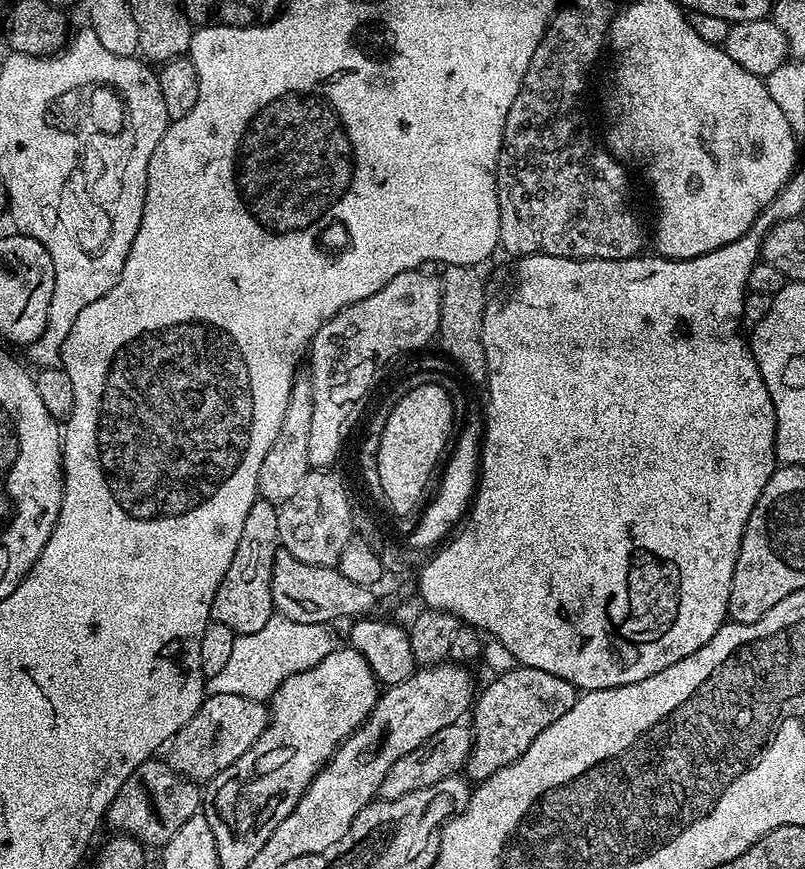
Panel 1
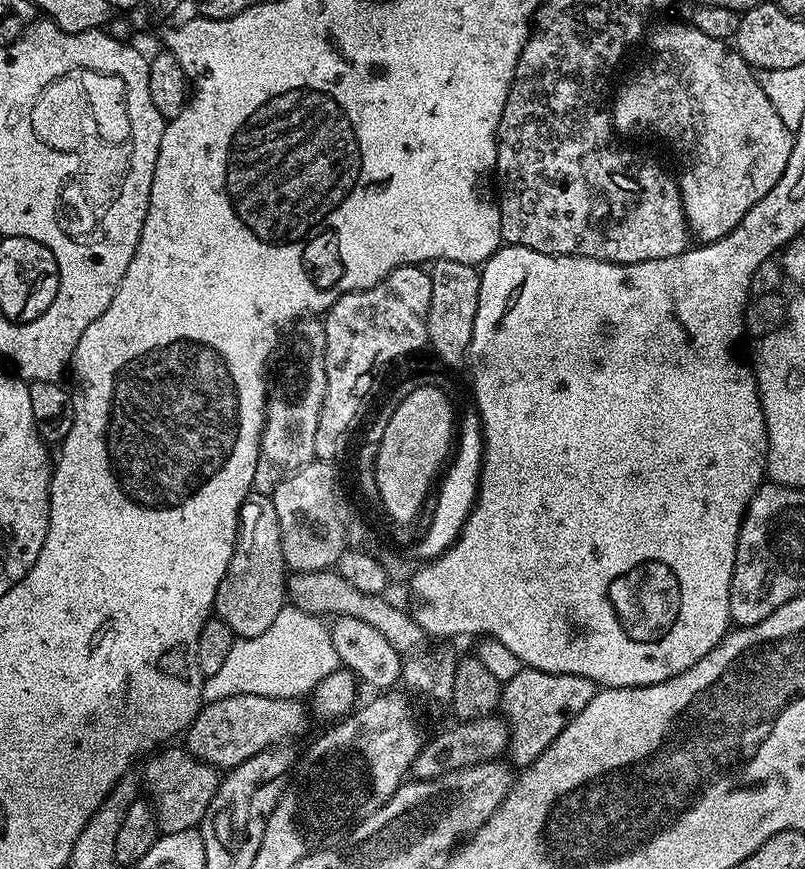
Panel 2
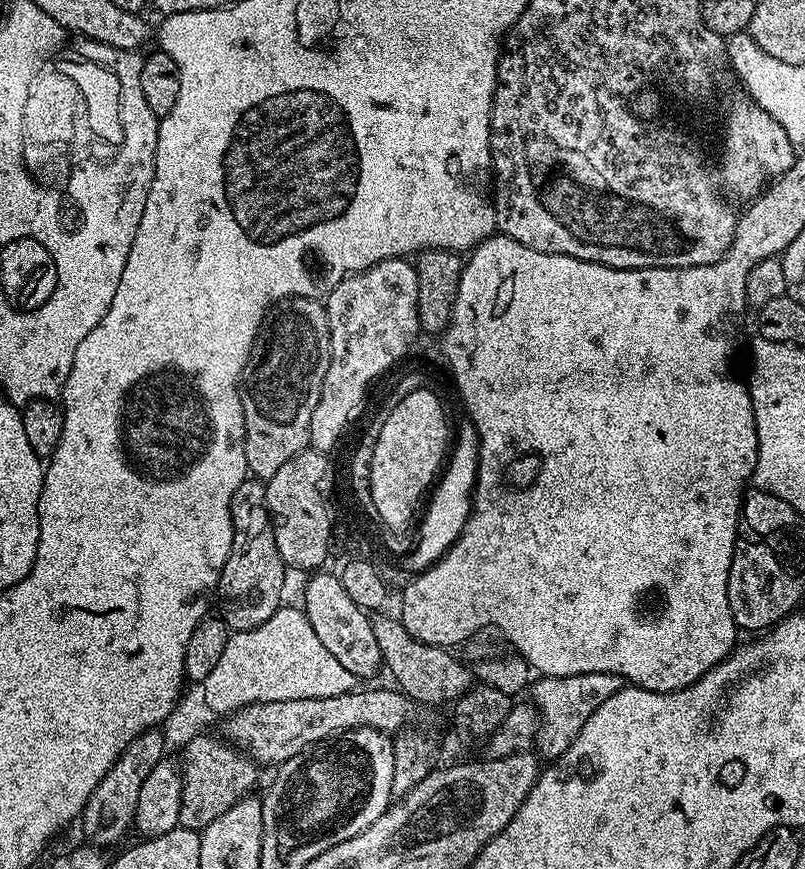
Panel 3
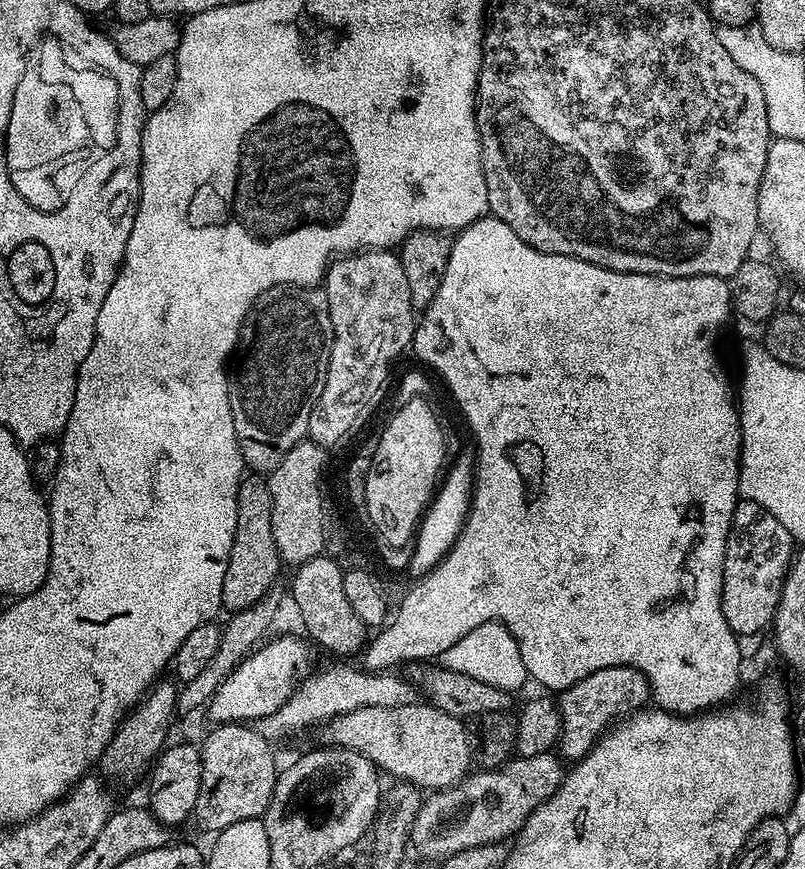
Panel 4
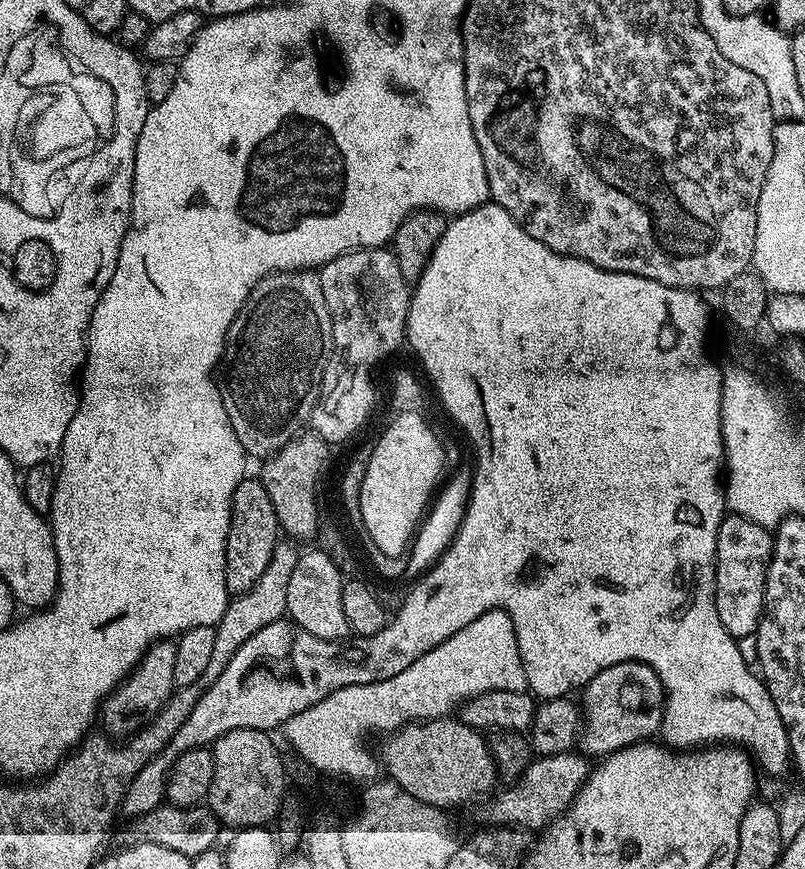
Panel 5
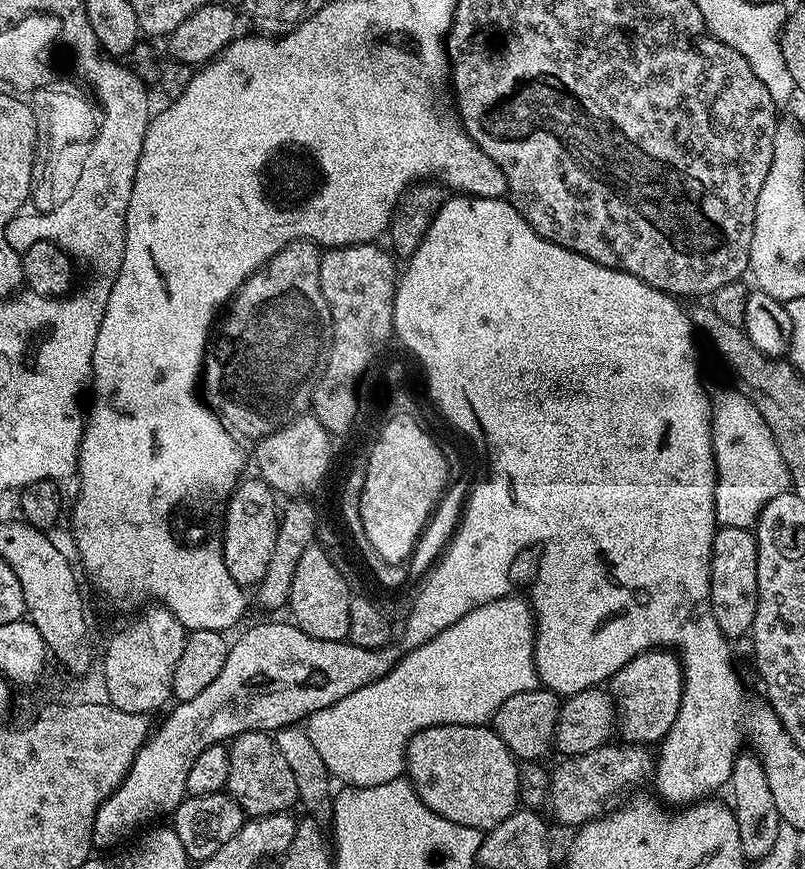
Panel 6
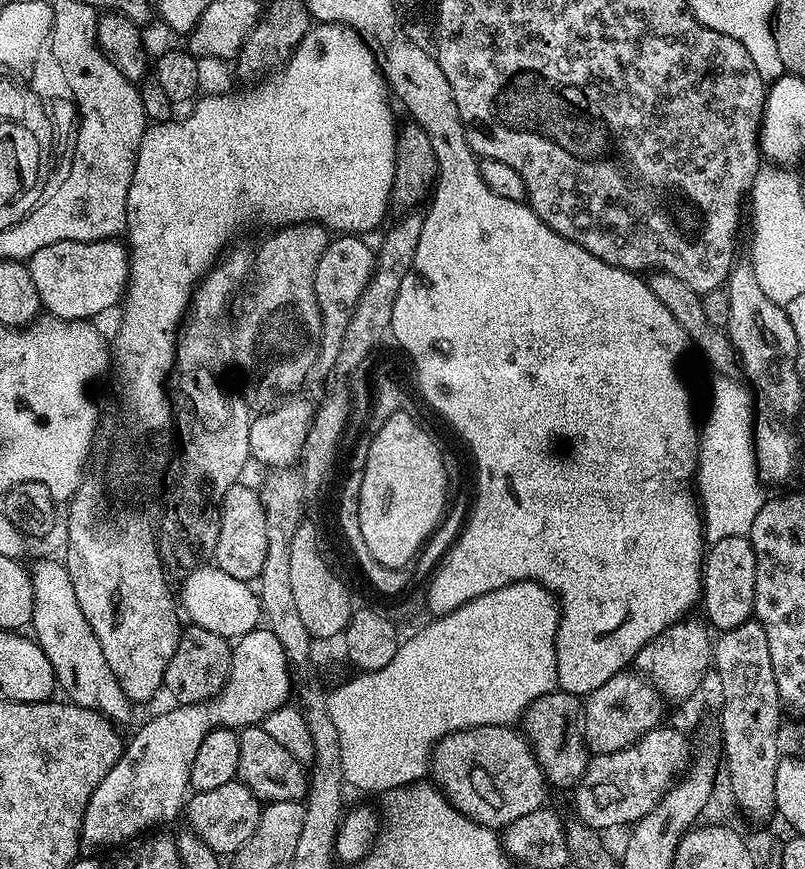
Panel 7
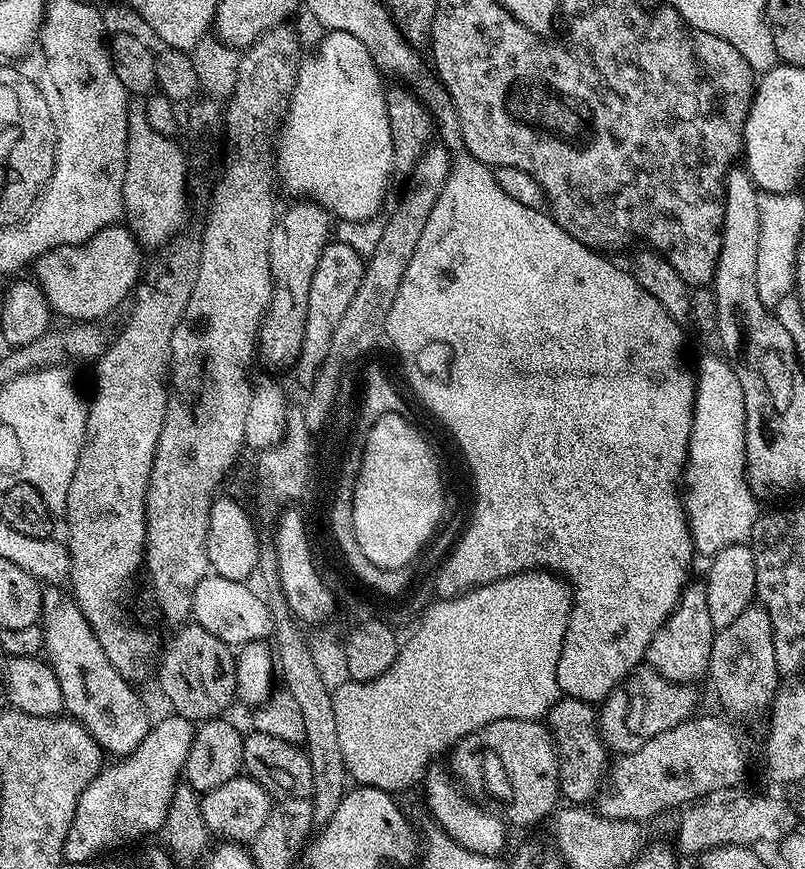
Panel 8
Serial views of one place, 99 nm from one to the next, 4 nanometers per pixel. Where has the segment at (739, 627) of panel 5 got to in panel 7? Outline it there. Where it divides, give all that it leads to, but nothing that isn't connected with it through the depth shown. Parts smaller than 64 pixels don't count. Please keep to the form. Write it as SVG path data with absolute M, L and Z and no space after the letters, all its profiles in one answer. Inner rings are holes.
M747 536L722 538L708 544L704 553L704 571L702 573L702 609L708 615L707 623L717 633L729 632L736 626L742 626L753 619L754 582L756 581L756 559L754 546Z

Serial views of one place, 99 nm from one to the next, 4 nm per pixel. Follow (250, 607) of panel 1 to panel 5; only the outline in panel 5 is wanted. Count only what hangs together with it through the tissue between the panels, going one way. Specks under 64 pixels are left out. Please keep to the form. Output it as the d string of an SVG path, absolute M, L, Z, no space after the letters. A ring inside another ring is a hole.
M245 478L232 495L232 521L226 542L226 586L229 593L239 594L250 590L270 563L270 554L278 539L278 525L274 514L274 502L266 494L266 486L258 478Z

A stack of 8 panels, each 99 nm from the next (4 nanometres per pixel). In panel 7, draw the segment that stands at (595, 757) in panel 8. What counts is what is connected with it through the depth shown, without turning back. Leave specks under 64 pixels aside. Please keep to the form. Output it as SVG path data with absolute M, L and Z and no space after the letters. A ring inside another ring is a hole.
M555 691L546 694L529 706L522 717L522 735L532 748L532 753L536 756L538 766L544 772L544 779L549 785L556 788L575 789L585 770L588 768L590 753L584 742L584 726L582 723L582 700L581 697L572 696L569 692Z

